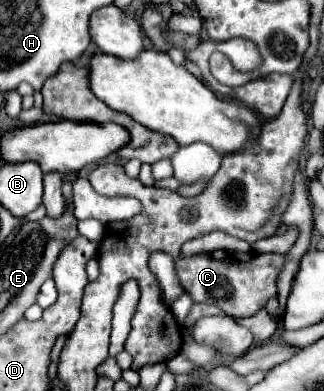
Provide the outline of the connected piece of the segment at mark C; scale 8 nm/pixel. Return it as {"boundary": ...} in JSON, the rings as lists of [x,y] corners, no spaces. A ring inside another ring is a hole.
{"boundary":[[[215,250],[209,254],[179,256],[175,260],[175,272],[193,302],[207,302],[219,306],[233,318],[247,318],[261,310],[269,298],[277,296],[277,274],[283,266],[283,254],[259,254],[259,252],[235,252]]]}

